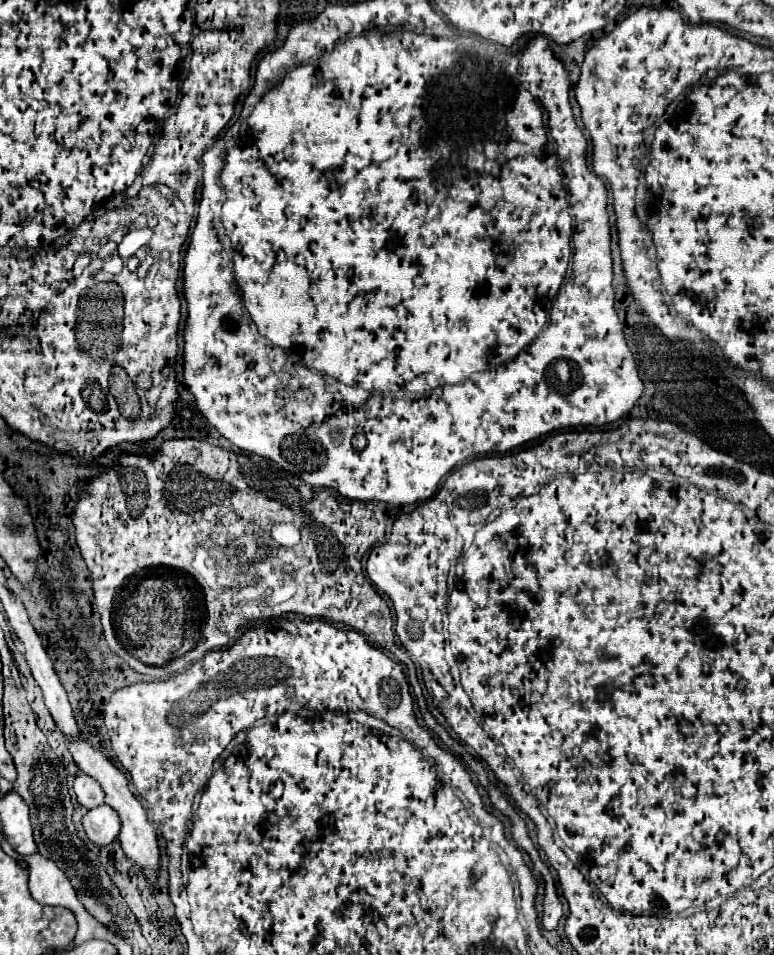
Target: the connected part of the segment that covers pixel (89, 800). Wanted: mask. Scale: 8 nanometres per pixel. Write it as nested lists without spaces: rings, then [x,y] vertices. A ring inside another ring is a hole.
[[[86,773],[76,775],[74,779],[74,795],[78,799],[78,803],[86,809],[98,807],[104,803],[104,791],[98,785],[98,781],[94,781],[92,777],[88,777]]]

